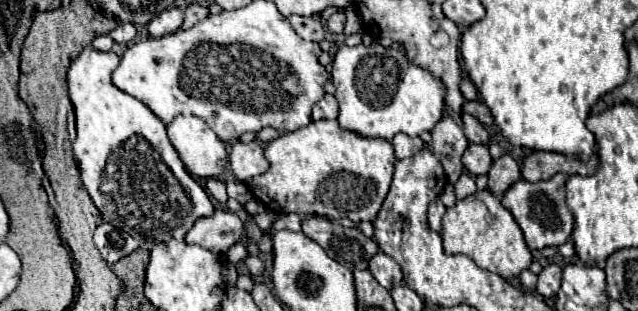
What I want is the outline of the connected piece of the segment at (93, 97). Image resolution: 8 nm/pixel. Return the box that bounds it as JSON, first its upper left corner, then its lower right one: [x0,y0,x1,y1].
[67,48,213,244]

